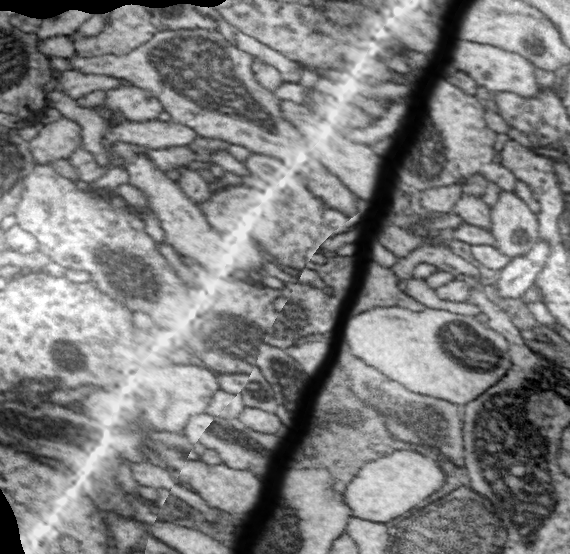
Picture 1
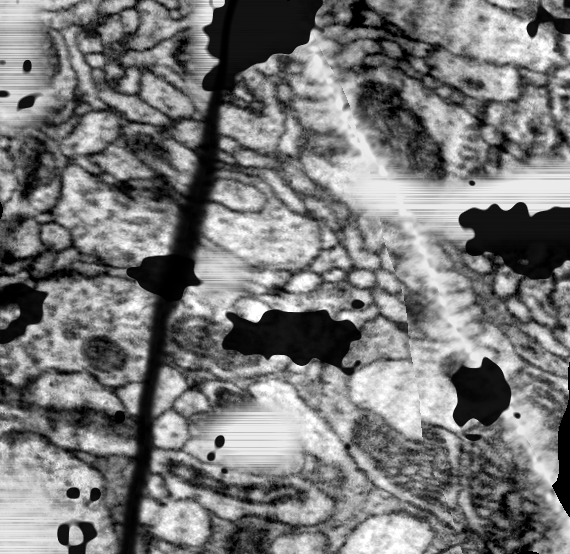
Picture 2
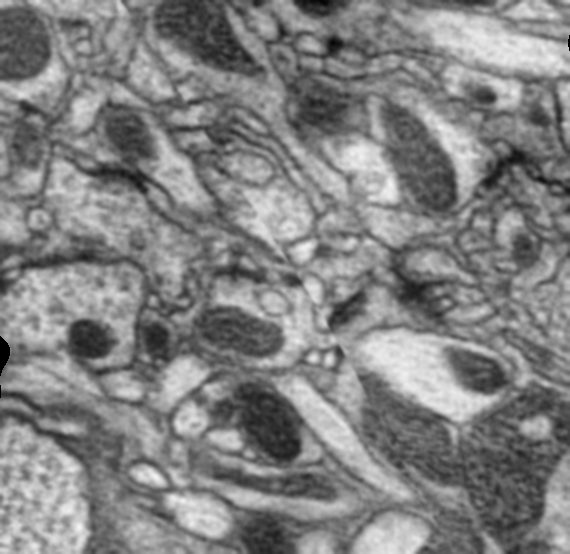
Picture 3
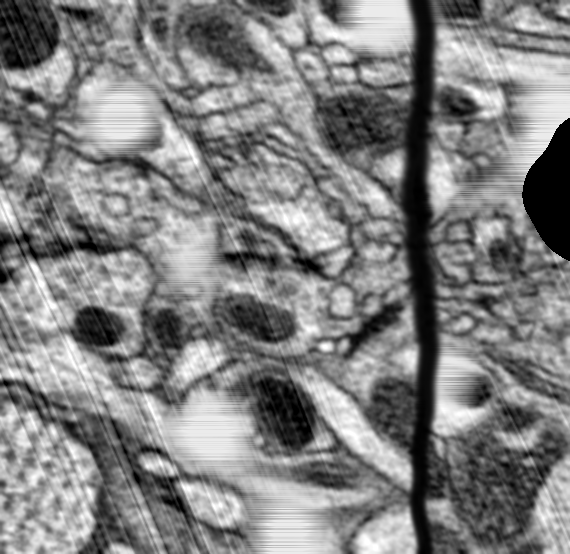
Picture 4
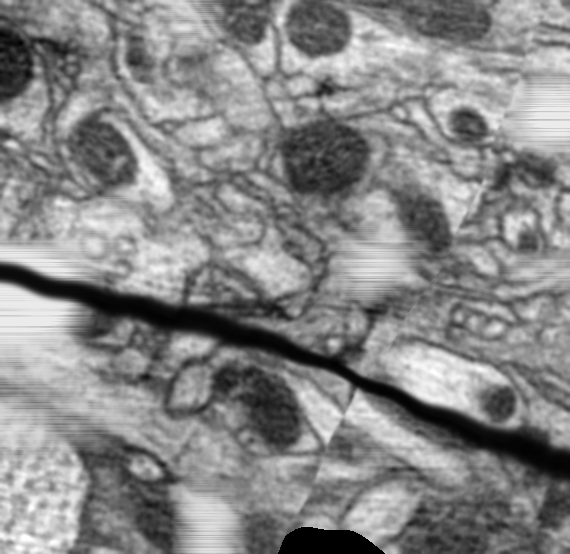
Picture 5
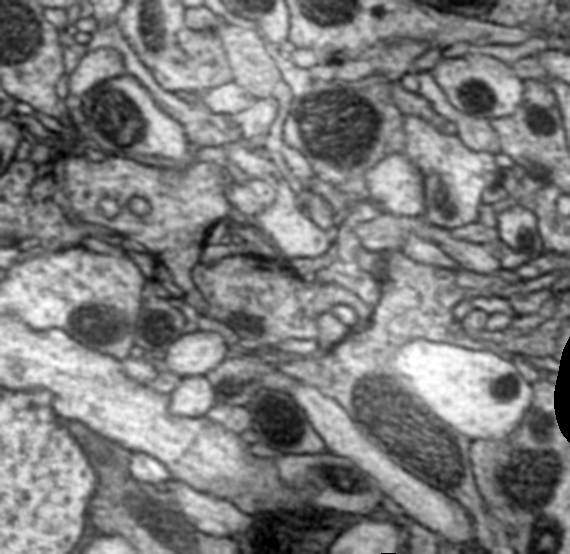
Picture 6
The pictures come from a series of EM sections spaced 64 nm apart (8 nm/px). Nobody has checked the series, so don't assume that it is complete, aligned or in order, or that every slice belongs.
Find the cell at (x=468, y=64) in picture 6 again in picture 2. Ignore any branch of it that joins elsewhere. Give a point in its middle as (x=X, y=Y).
(x=489, y=82)

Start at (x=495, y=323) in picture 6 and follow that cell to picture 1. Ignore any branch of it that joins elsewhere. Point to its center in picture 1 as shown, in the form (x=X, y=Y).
(x=454, y=292)

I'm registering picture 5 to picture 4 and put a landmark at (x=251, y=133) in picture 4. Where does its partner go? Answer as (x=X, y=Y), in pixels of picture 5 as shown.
(x=222, y=170)

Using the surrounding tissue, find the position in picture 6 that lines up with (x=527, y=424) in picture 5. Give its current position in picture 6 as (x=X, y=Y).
(x=532, y=404)

